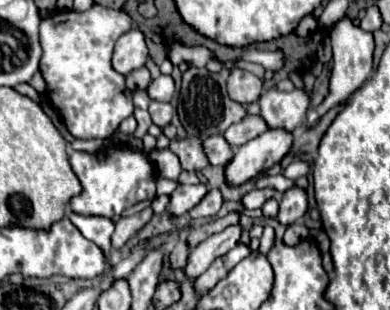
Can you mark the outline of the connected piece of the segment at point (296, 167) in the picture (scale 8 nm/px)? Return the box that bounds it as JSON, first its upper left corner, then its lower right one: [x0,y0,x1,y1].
[282,159,310,183]

